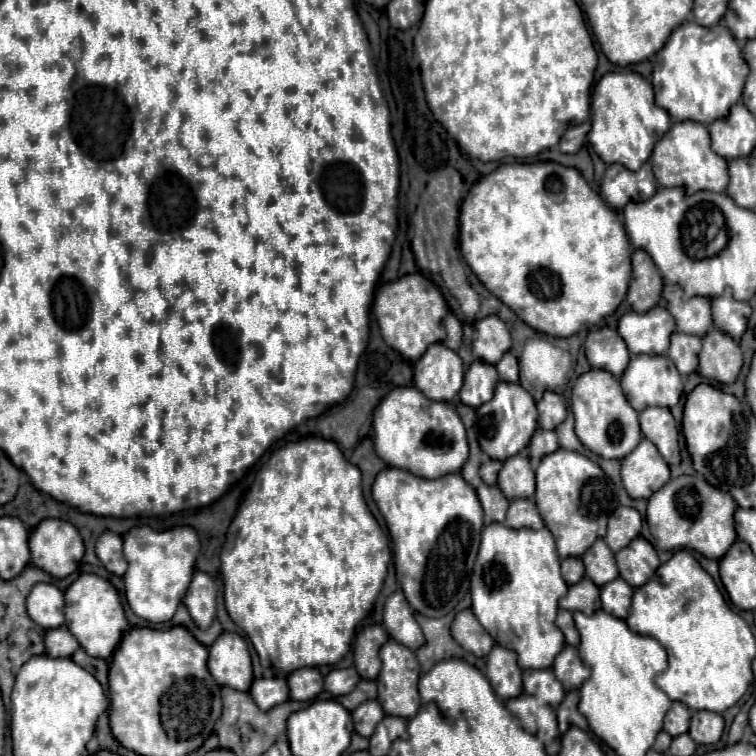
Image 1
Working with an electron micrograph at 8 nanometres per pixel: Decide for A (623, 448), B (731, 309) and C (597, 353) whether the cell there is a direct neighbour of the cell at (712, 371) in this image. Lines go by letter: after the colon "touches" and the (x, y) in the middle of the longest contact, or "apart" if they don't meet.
A: apart
B: touches (726, 334)
C: apart

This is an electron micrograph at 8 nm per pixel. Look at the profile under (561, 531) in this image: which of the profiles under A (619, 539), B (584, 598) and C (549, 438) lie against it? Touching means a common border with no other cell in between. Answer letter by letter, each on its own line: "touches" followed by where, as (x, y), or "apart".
A: touches (608, 520)
B: apart
C: touches (546, 454)

